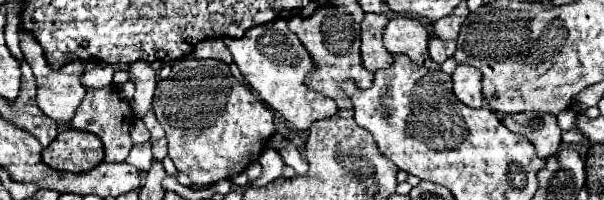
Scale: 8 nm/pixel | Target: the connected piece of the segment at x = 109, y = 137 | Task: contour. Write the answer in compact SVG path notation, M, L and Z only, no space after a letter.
M107 85L107 87L97 87L97 89L89 87L87 89L83 103L75 109L75 115L71 119L71 127L95 133L103 141L105 161L117 163L117 161L125 161L131 147L133 147L131 137L129 137L129 129L131 129L133 121L135 121L135 115L131 111L131 105L119 97L119 91L113 85Z

